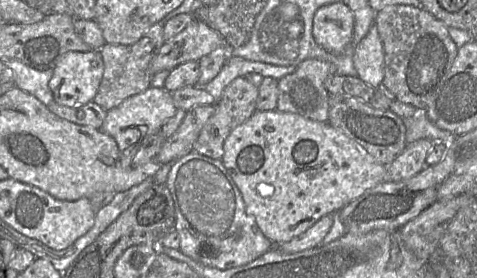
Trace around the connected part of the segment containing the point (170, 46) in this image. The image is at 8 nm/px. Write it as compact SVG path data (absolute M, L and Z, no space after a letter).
M194 18L178 35L165 42L150 63L150 73L171 71L189 61L199 61L219 47L226 47L226 41L207 24Z

